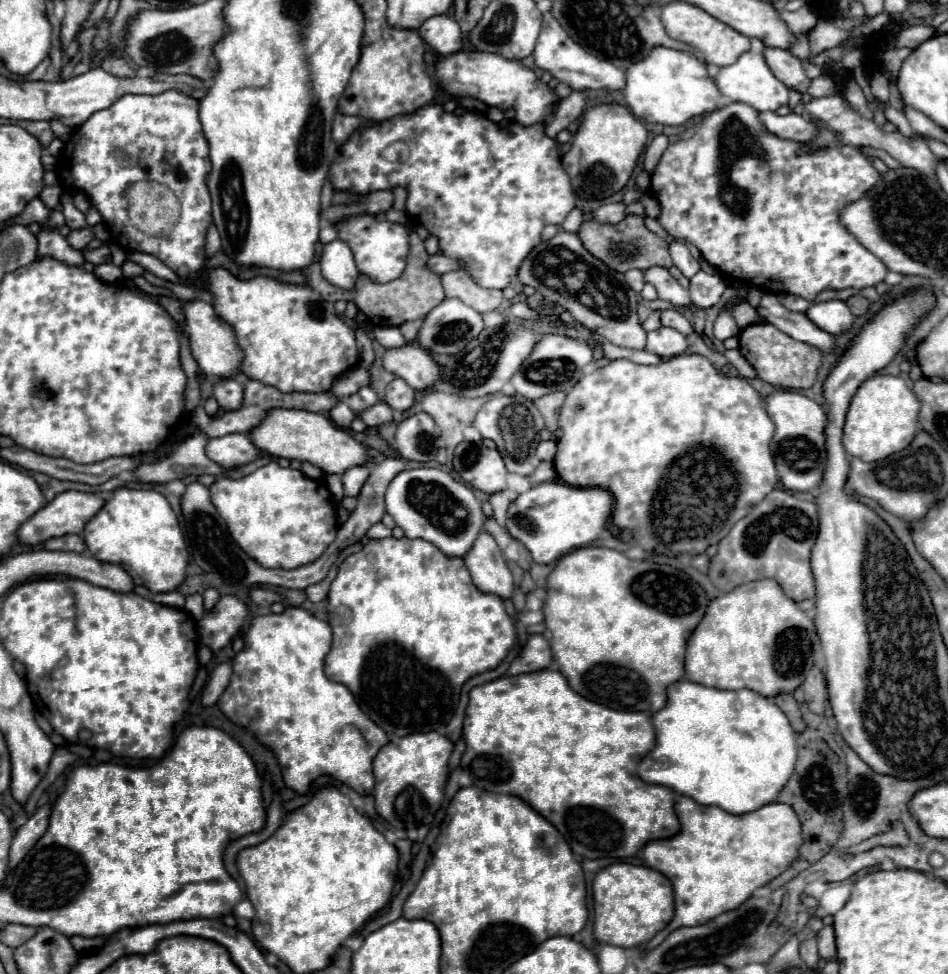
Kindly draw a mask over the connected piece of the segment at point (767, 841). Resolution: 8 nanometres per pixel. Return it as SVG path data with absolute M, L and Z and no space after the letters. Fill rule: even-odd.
M680 797L676 801L676 815L680 819L682 829L674 837L650 841L642 847L644 863L650 869L664 873L672 881L674 913L676 913L676 917L670 921L670 925L666 925L646 945L646 949L656 947L664 937L668 937L678 927L702 925L724 911L732 911L732 909L740 907L756 887L766 885L770 879L774 879L782 871L786 871L786 867L798 857L798 847L802 843L800 821L798 821L794 809L784 803L768 803L768 805L756 809L752 813L744 813L744 815L732 815L732 813L722 811L720 807L704 807L704 815L702 815L702 807L694 799Z

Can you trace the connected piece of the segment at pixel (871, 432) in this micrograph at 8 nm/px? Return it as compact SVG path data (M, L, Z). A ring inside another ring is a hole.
M872 375L868 377L852 397L850 409L844 423L844 449L848 455L862 461L880 461L906 449L918 433L918 413L920 401L908 389L900 377L892 375Z

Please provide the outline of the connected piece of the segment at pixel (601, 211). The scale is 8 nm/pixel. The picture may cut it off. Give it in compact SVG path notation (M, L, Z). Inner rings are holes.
M610 203L610 205L602 205L598 209L594 209L590 213L590 217L594 221L600 223L608 223L608 225L618 225L624 219L624 205L622 203Z

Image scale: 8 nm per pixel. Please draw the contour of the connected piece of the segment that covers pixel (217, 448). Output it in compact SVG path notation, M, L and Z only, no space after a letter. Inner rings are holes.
M232 433L224 437L210 437L208 439L208 457L222 465L222 467L234 467L234 465L246 465L264 453L254 447L254 443L244 433Z

